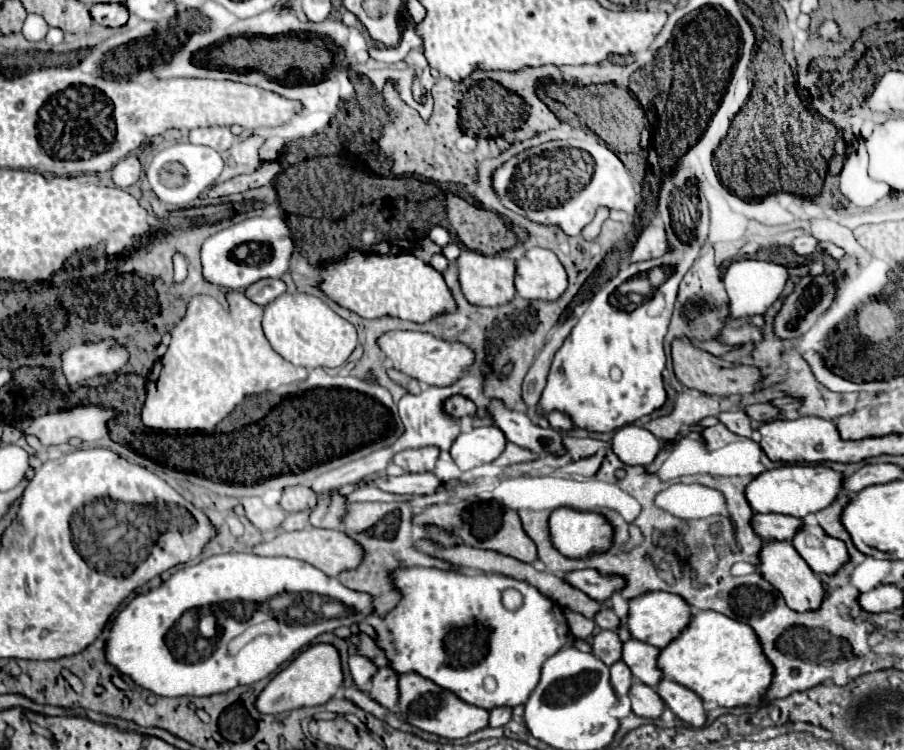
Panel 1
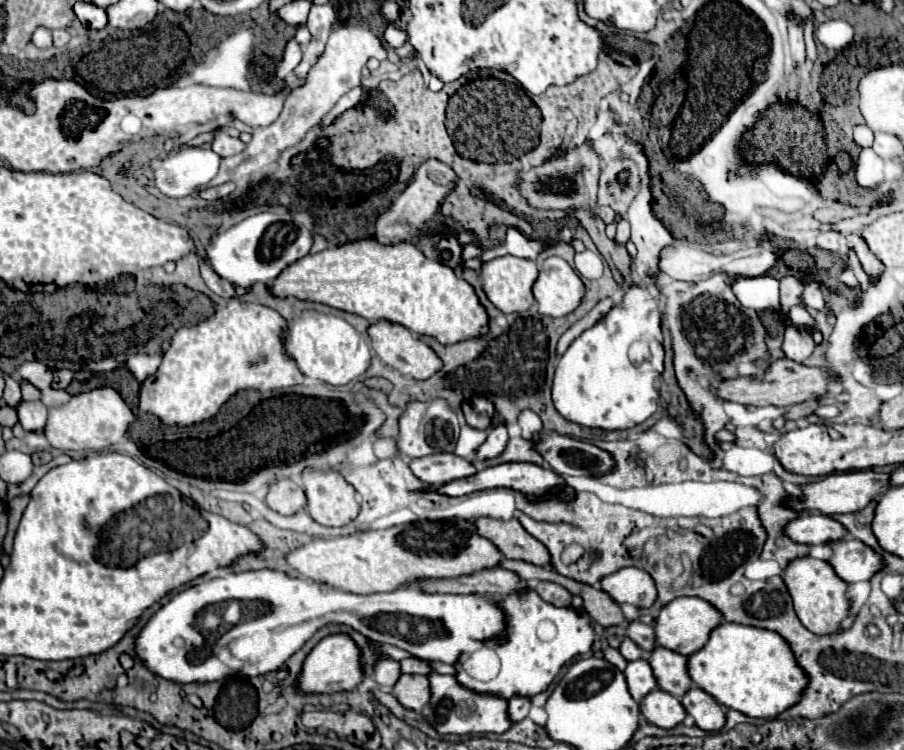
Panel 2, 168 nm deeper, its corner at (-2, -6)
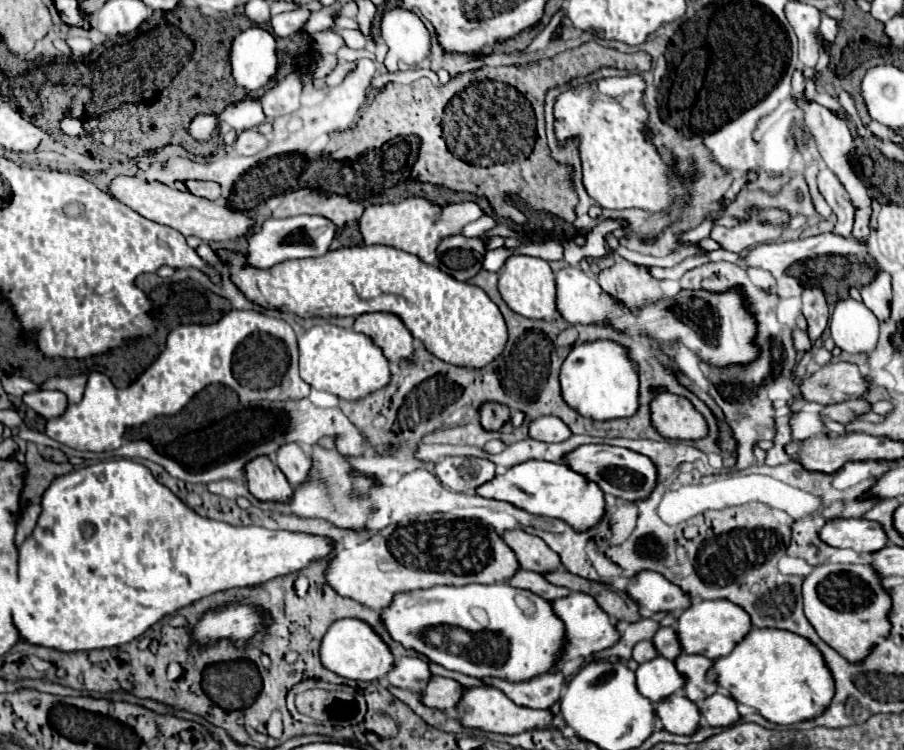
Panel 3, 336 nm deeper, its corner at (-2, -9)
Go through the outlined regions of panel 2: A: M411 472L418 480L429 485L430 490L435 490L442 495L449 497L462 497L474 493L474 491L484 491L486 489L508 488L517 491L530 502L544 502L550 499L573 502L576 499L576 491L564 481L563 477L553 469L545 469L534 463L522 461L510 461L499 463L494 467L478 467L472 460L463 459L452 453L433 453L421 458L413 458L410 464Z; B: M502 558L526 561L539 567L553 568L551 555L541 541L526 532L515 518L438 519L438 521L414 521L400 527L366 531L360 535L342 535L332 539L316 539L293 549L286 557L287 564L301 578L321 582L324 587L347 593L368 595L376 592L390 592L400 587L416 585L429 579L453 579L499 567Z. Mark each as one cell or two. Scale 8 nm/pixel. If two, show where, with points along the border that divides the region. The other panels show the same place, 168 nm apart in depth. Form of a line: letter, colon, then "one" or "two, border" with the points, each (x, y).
A: two, border (480, 467), (474, 474), (469, 476), (456, 478), (436, 487), (429, 486)
B: two, border (474, 521), (474, 527), (477, 532), (485, 536), (500, 551), (503, 557)

